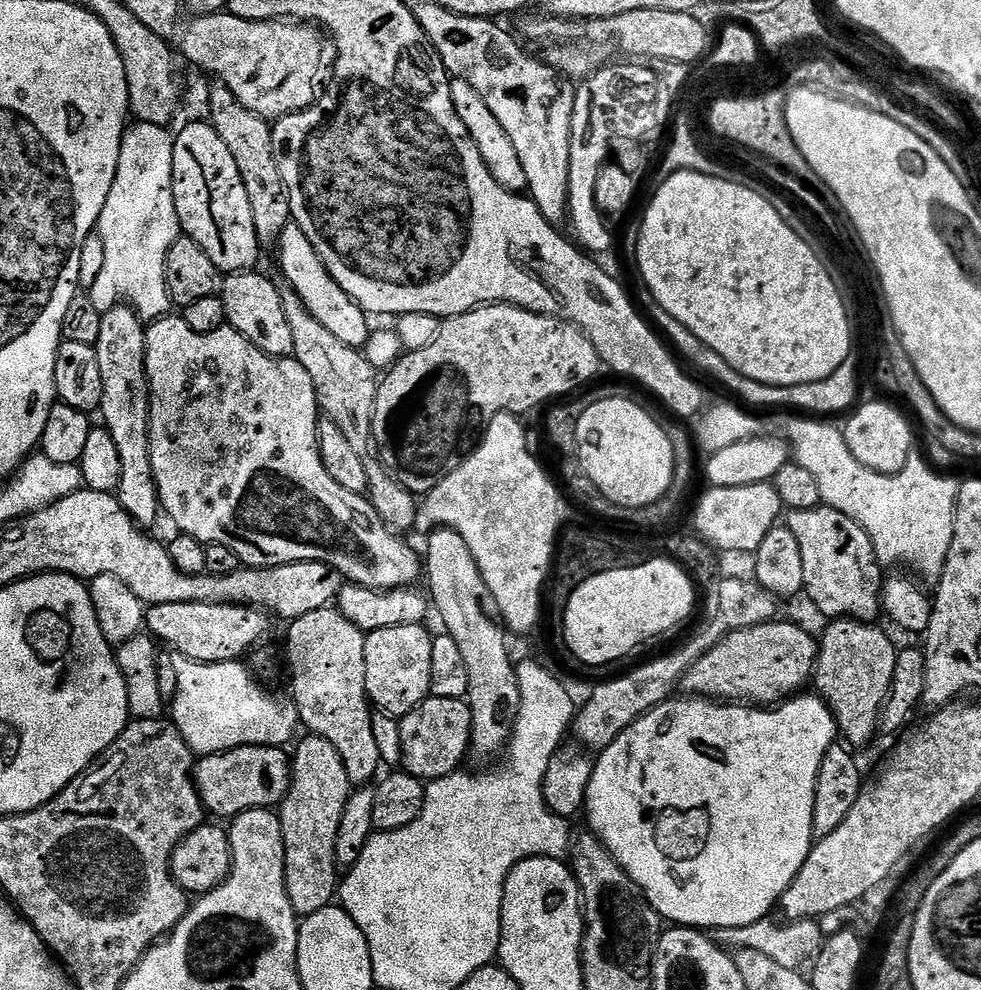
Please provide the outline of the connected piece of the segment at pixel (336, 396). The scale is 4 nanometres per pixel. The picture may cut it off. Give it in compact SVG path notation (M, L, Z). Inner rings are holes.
M286 282L279 285L279 290L282 310L286 310L286 323L290 325L290 334L294 337L292 356L306 369L306 374L310 374L310 382L314 382L316 402L321 413L327 419L334 421L342 430L342 434L346 434L346 439L350 442L350 446L354 446L354 450L368 454L368 451L373 451L374 448L372 419L376 409L378 369L365 358L361 349L352 348L334 334L330 334L330 330L326 330L326 326L322 326L322 322L318 322L318 318L314 318L310 310L306 310L306 302L302 302L302 298L298 298L296 291Z

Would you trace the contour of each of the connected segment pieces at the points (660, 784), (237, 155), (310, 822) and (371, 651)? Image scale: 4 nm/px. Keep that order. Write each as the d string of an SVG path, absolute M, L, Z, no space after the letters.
M796 694L791 698L785 699L779 706L745 706L740 702L717 702L711 698L684 698L688 700L676 700L677 698L669 698L663 704L659 704L657 708L650 709L644 716L639 716L634 723L631 724L622 734L618 734L618 738L614 738L614 742L603 749L595 757L592 777L590 778L590 786L588 793L584 799L583 811L588 812L587 827L595 834L606 846L606 850L618 862L618 866L622 866L622 870L630 877L630 879L640 888L641 894L648 900L649 906L658 913L665 921L671 922L676 926L687 926L697 930L712 930L708 928L748 928L756 926L760 919L767 917L780 903L780 899L784 897L784 892L794 882L794 878L798 874L798 870L802 870L802 862L806 862L806 858L810 854L814 843L812 834L812 819L814 818L814 800L815 800L815 780L818 778L818 770L822 765L822 760L826 756L826 752L835 745L838 740L836 731L836 719L833 718L831 710L827 704L820 699L819 695L804 696L805 694Z
M216 82L213 85L208 92L207 119L222 142L226 142L226 150L230 150L238 165L238 174L242 174L242 186L246 186L246 198L250 198L250 214L254 214L254 230L258 234L261 249L275 249L280 243L282 230L286 230L293 219L290 194L286 190L286 182L282 182L282 170L278 170L274 154L273 125L254 114L254 110L242 106L242 102L238 102L225 84Z
M315 734L305 735L305 740L300 745L297 743L296 756L291 757L292 761L292 781L288 787L288 792L284 796L283 802L278 806L278 815L280 825L282 826L282 838L284 839L284 881L286 882L286 894L290 898L290 906L295 910L297 917L305 918L312 914L316 914L323 908L329 907L337 899L338 896L338 869L336 859L334 858L334 842L338 842L338 826L342 822L342 810L346 806L350 795L350 785L346 778L346 766L342 766L342 758L338 754L338 750L334 746L330 746L330 742L326 742L326 738Z
M424 624L410 626L390 626L386 630L374 630L364 638L364 657L366 658L366 690L368 699L379 711L389 712L397 718L411 717L416 707L427 700L432 687L430 686L430 646L433 633L427 632Z

